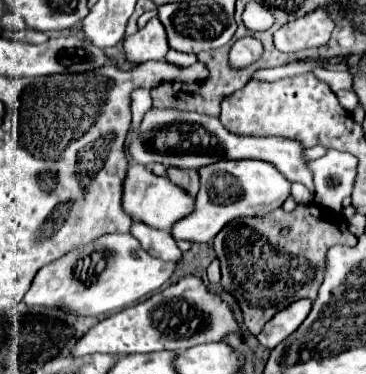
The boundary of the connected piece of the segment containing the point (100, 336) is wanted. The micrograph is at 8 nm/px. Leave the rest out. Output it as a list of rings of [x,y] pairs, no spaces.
[[[182,277],[178,283],[148,297],[146,301],[98,321],[76,341],[76,345],[70,349],[70,355],[84,357],[90,353],[130,355],[152,351],[182,351],[200,343],[220,341],[230,331],[238,331],[230,307],[218,295],[206,291],[200,277]]]

